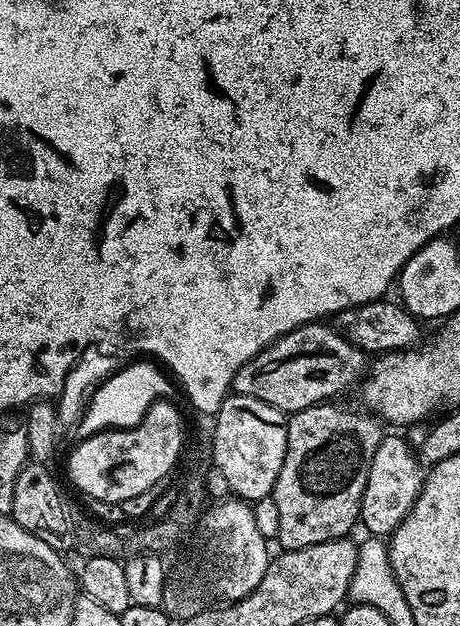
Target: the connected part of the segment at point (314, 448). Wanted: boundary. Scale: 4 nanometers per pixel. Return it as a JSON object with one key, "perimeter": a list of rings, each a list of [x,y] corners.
{"perimeter":[[[339,404],[310,406],[287,419],[285,464],[281,464],[273,491],[281,520],[277,542],[283,550],[348,537],[359,522],[369,464],[373,464],[373,452],[377,452],[385,430],[378,417],[335,405]]]}

